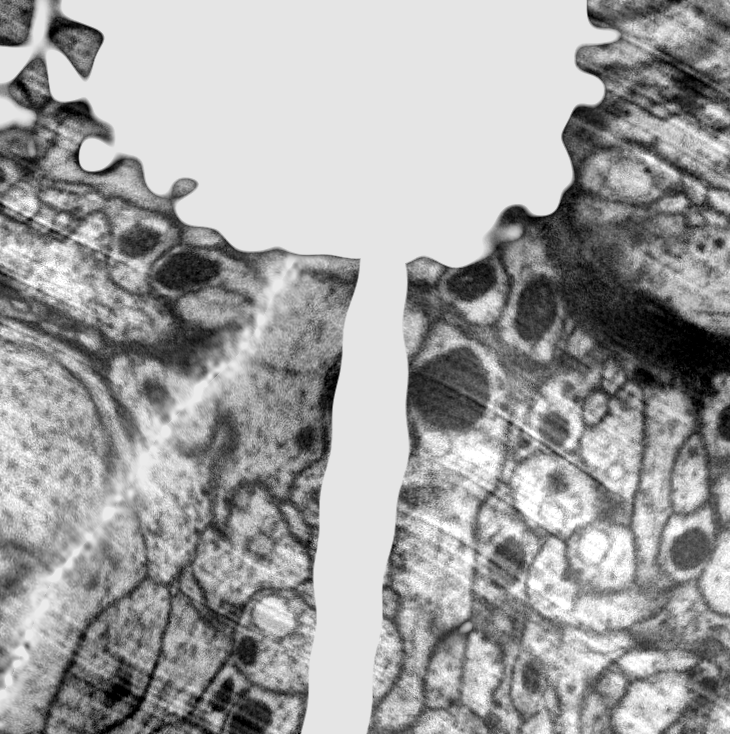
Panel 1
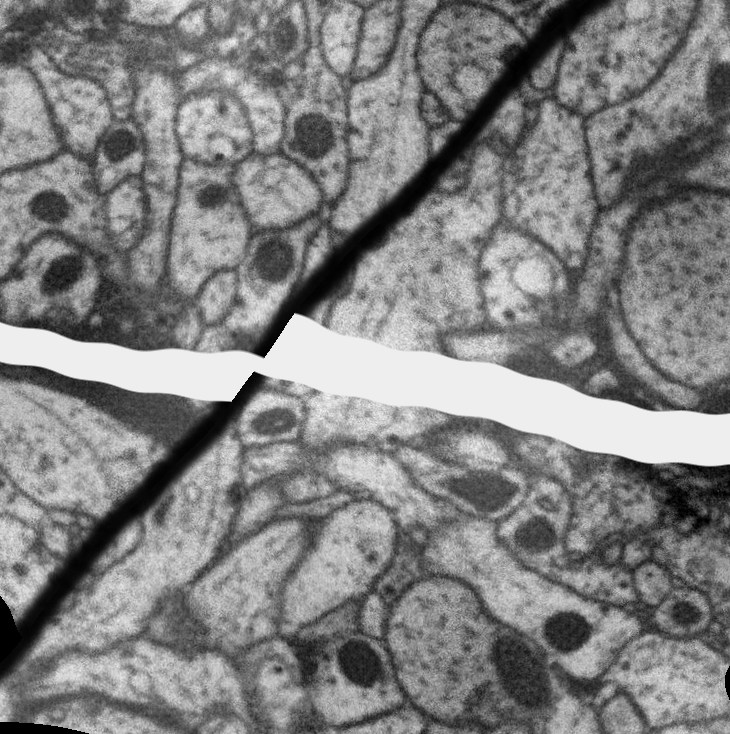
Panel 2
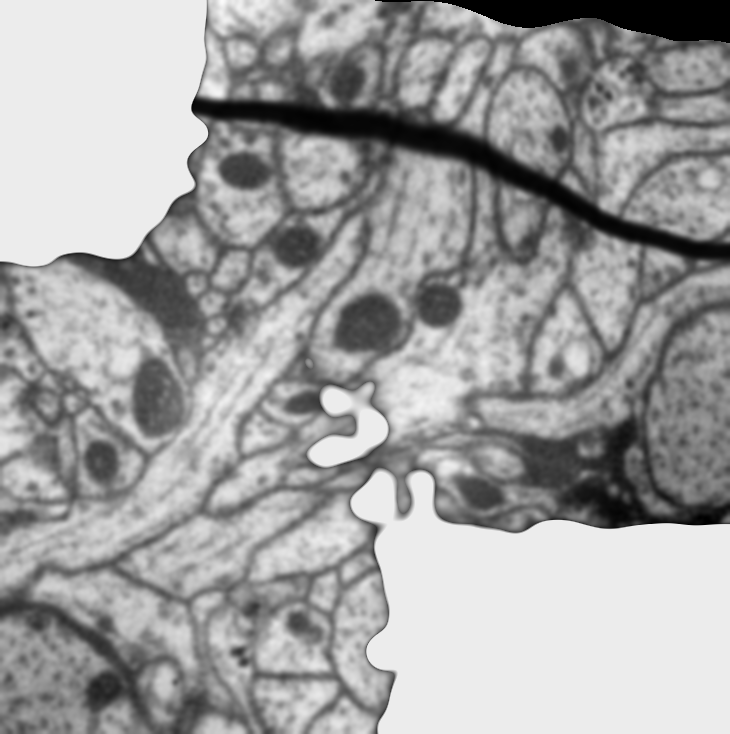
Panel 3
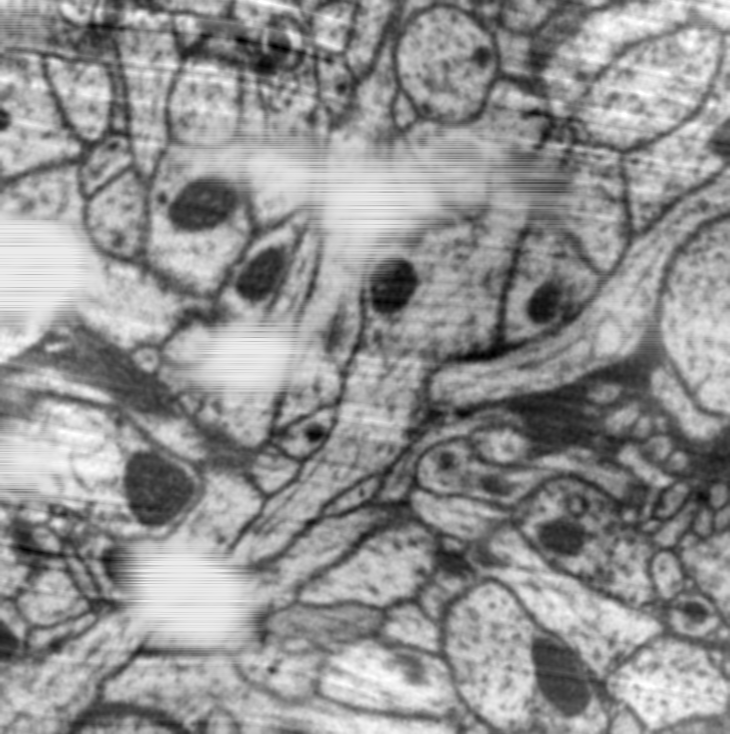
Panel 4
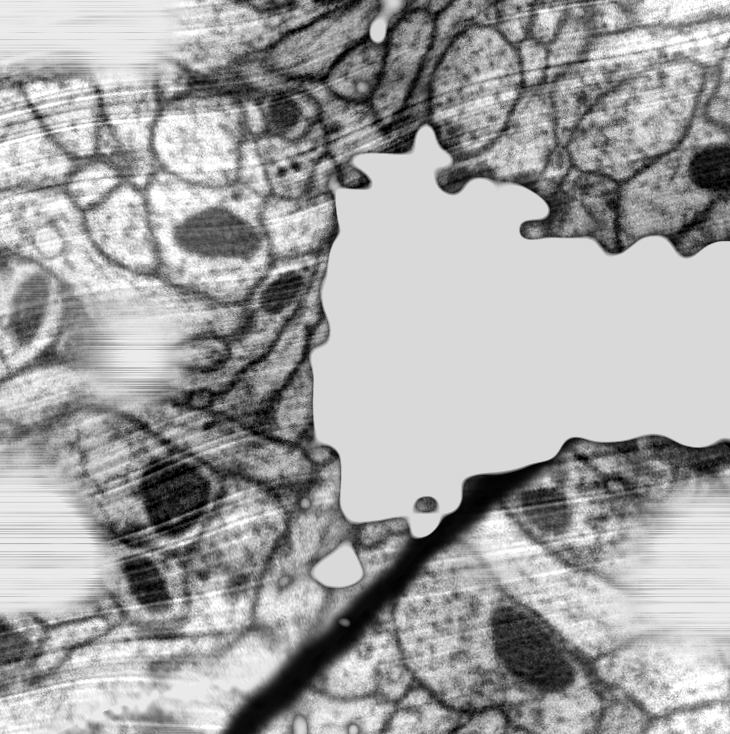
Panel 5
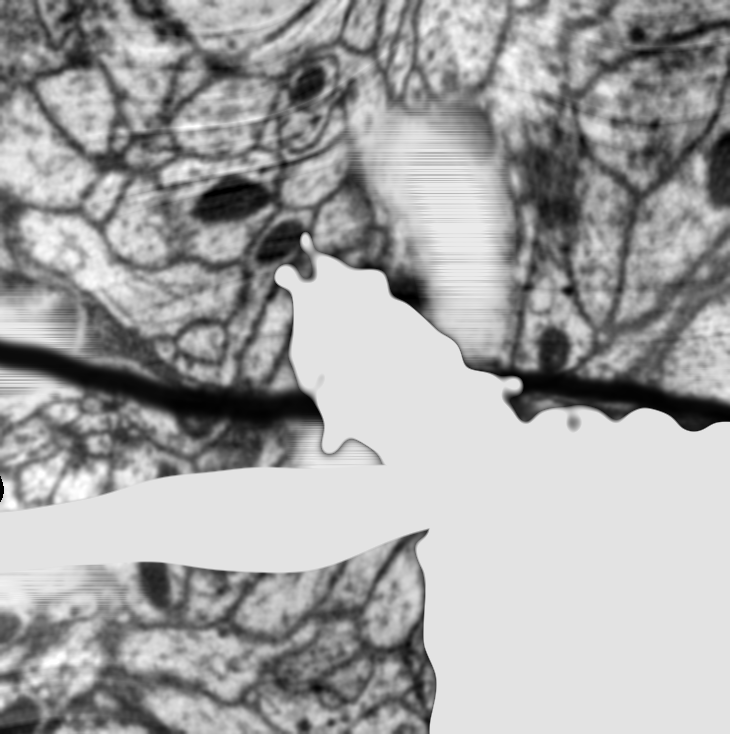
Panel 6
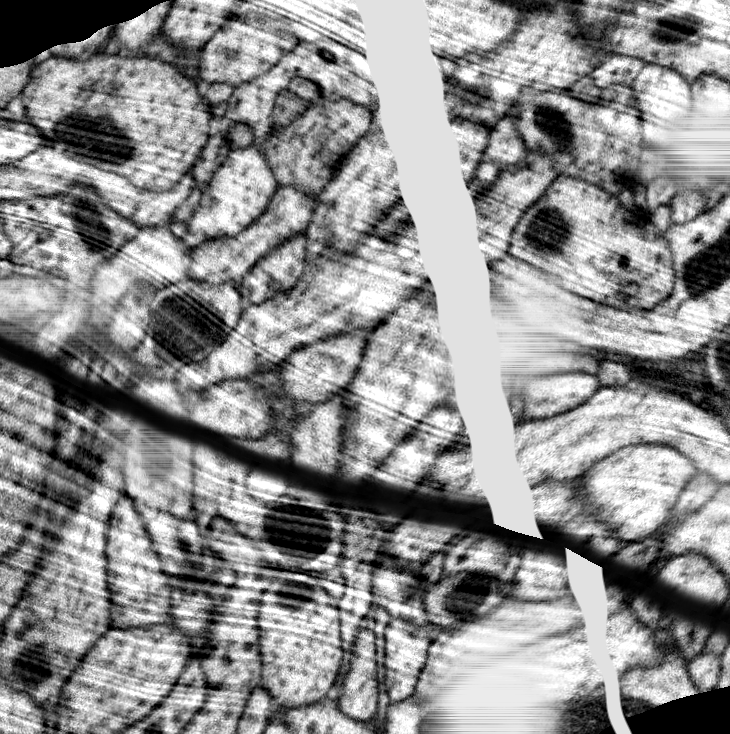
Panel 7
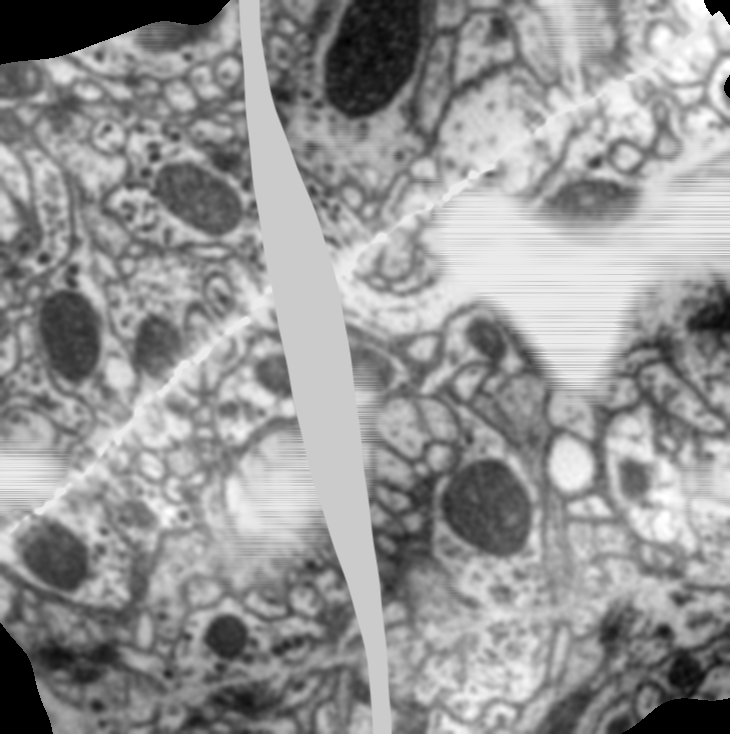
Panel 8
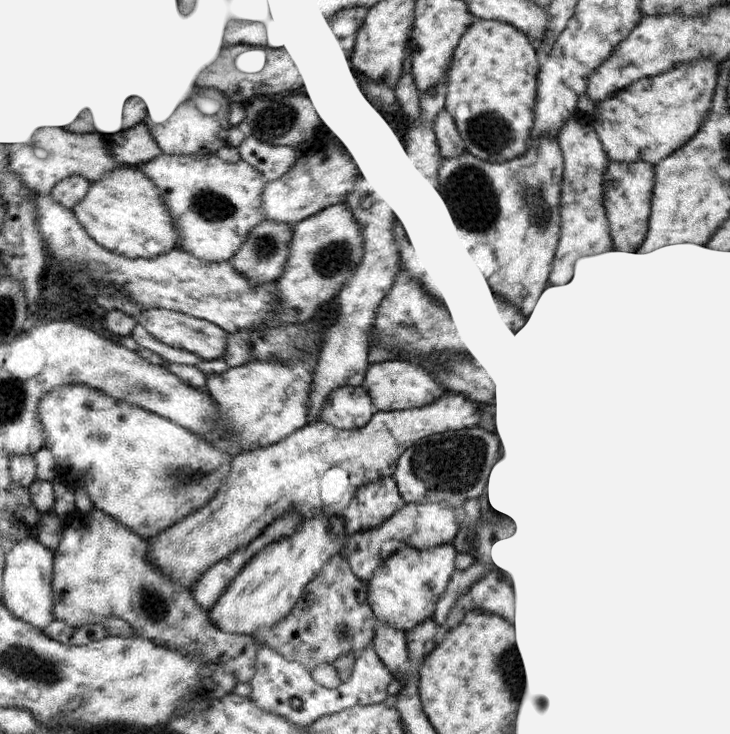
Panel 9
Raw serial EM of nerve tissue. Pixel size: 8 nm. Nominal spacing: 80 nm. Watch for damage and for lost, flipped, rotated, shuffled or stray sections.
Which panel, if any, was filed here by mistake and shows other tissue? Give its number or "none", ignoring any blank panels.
8

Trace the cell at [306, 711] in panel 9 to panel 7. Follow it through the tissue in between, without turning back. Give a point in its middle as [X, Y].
[337, 71]

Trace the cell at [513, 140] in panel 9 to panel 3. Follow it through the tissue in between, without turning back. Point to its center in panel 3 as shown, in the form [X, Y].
[533, 105]

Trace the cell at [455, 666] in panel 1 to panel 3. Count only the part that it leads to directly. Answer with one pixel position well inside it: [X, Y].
[470, 63]

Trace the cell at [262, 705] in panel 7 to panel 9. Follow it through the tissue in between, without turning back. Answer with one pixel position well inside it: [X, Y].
[565, 5]

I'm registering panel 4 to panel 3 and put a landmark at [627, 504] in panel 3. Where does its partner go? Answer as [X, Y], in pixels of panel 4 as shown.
[666, 432]

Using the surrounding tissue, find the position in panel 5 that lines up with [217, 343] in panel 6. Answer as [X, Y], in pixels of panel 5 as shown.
[221, 360]

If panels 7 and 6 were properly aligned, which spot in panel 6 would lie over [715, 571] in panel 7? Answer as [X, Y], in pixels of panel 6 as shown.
[60, 121]

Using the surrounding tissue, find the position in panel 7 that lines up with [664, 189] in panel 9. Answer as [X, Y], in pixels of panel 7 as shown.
[94, 604]

